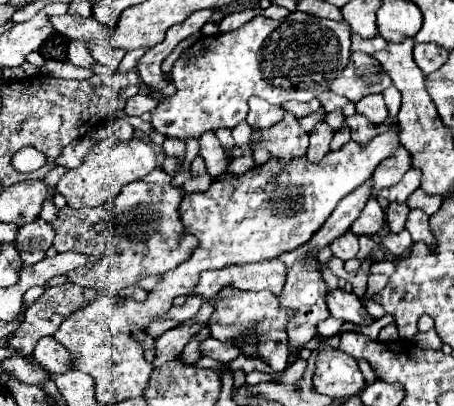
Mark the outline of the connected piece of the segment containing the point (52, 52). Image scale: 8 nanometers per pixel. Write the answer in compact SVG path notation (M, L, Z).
M53 33L53 35L39 47L39 53L41 53L45 59L67 61L67 45L69 45L69 39L65 39L65 35Z

